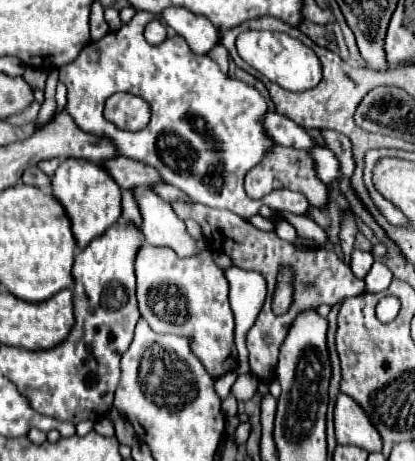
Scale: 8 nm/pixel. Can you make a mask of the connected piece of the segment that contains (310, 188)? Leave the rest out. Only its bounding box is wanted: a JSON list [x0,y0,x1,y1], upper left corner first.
[244,145,329,207]

